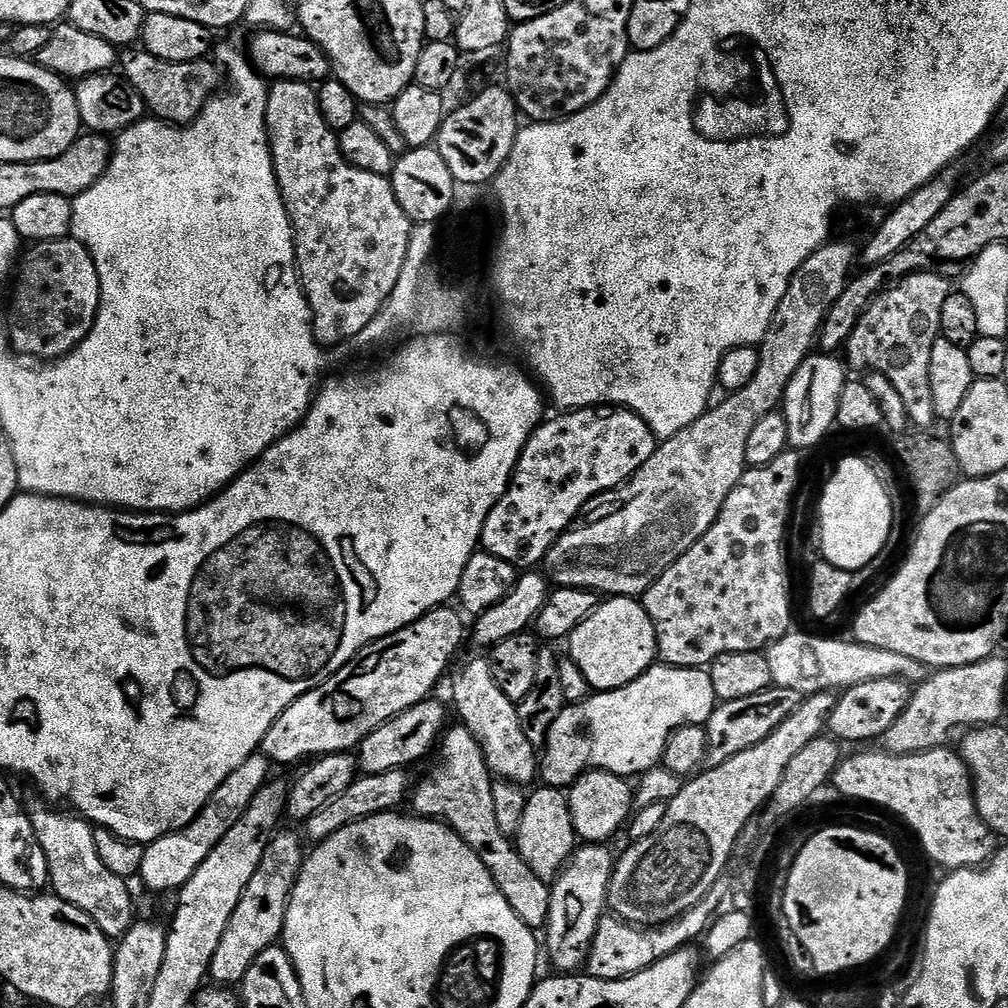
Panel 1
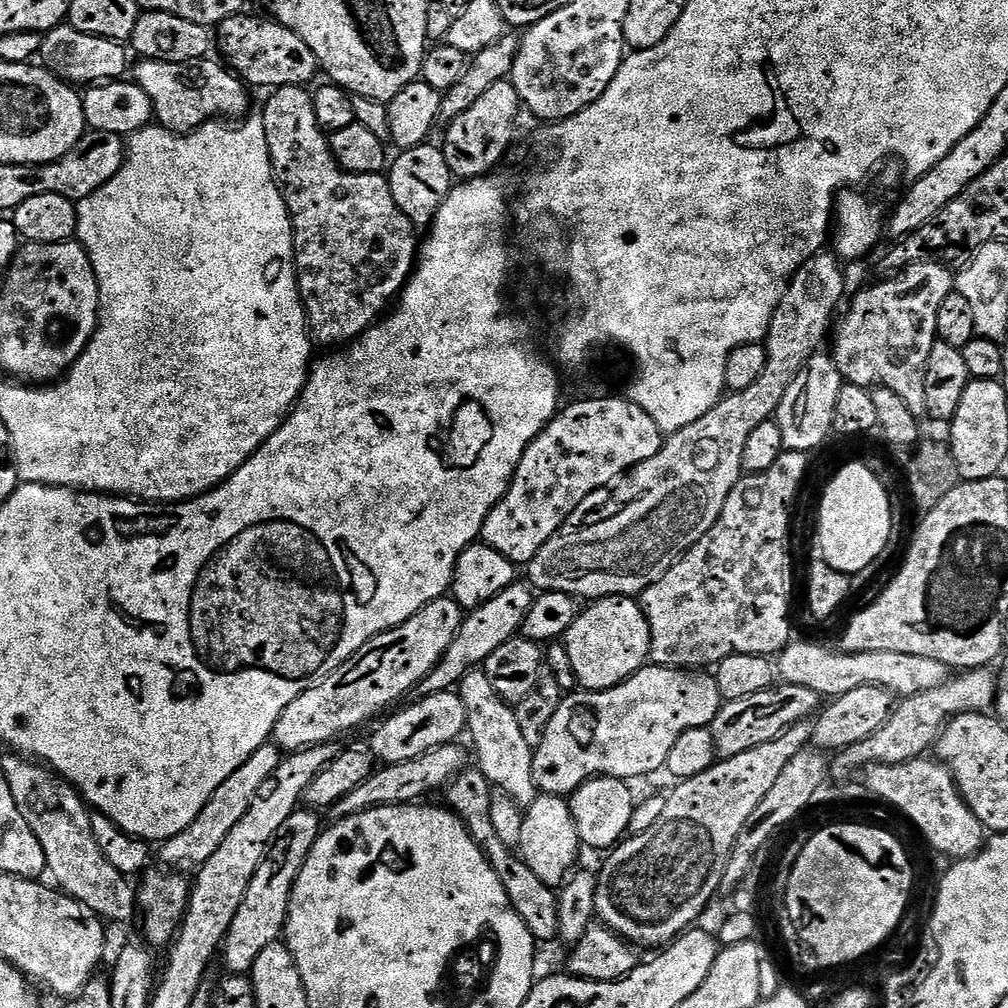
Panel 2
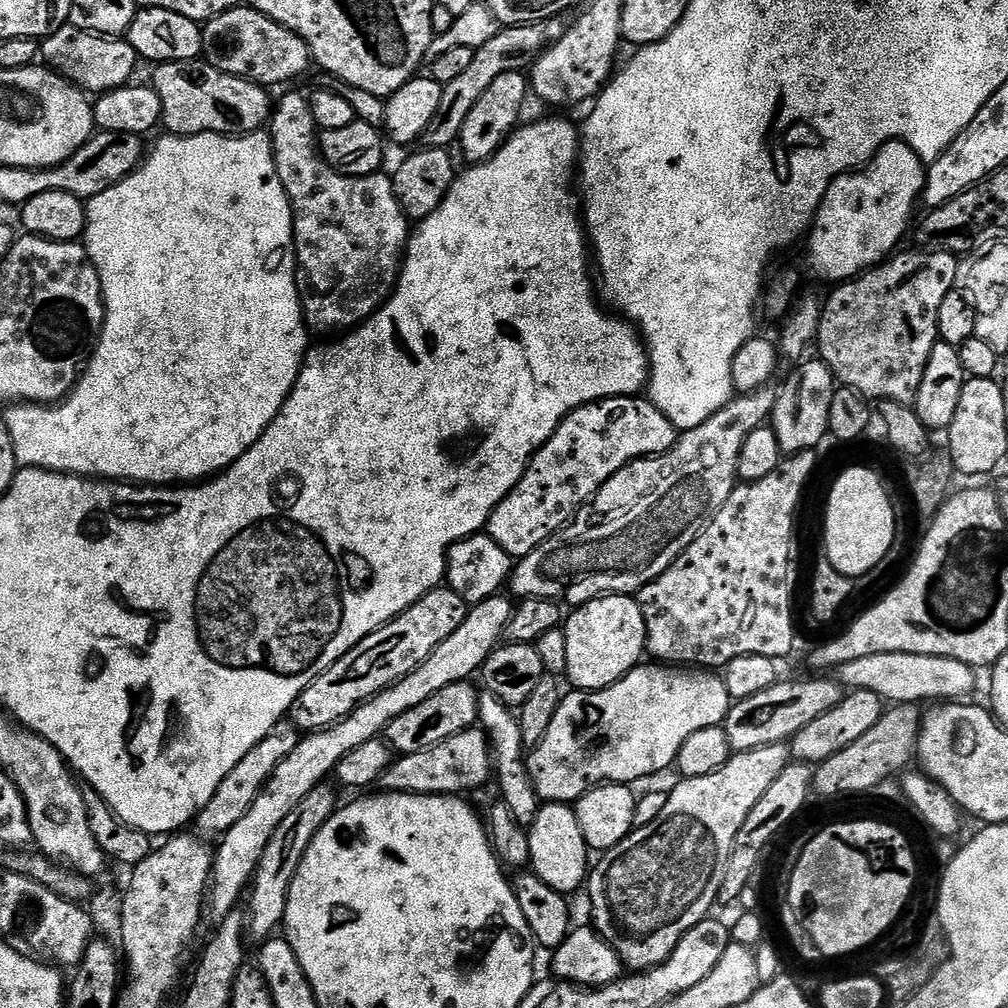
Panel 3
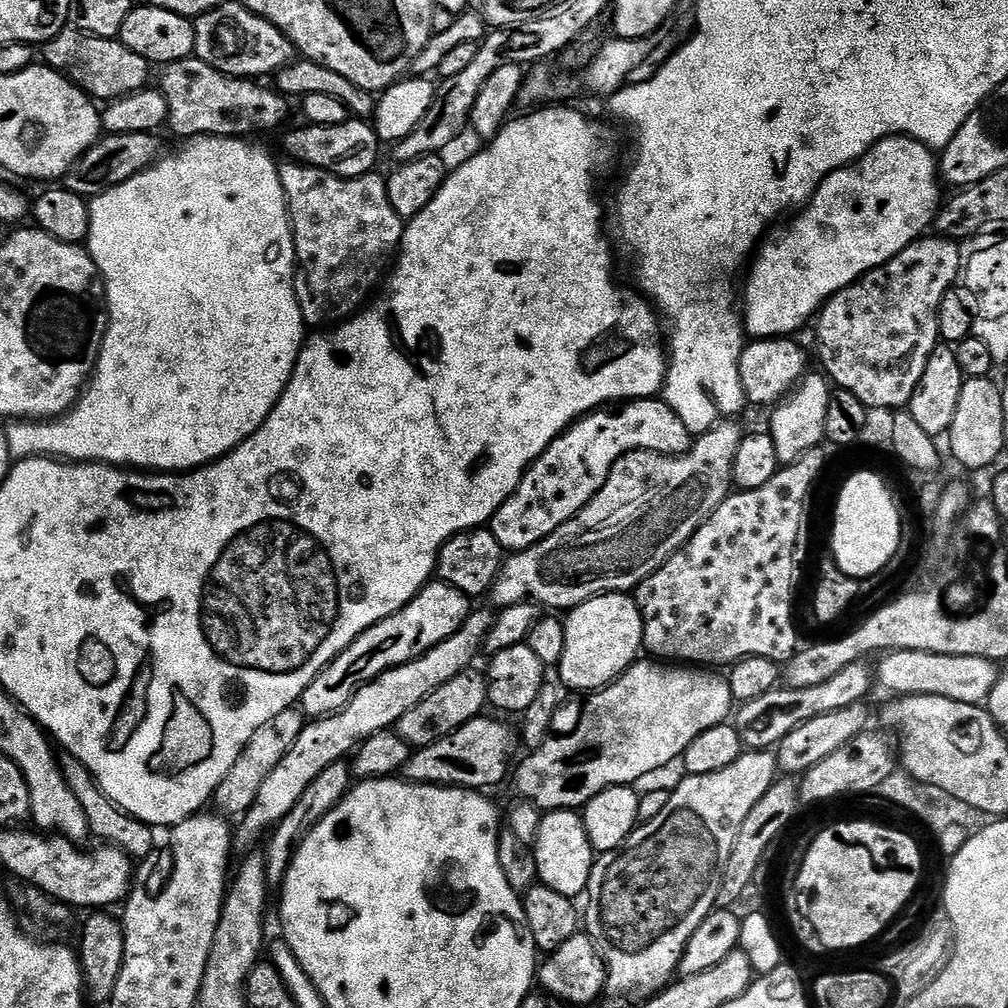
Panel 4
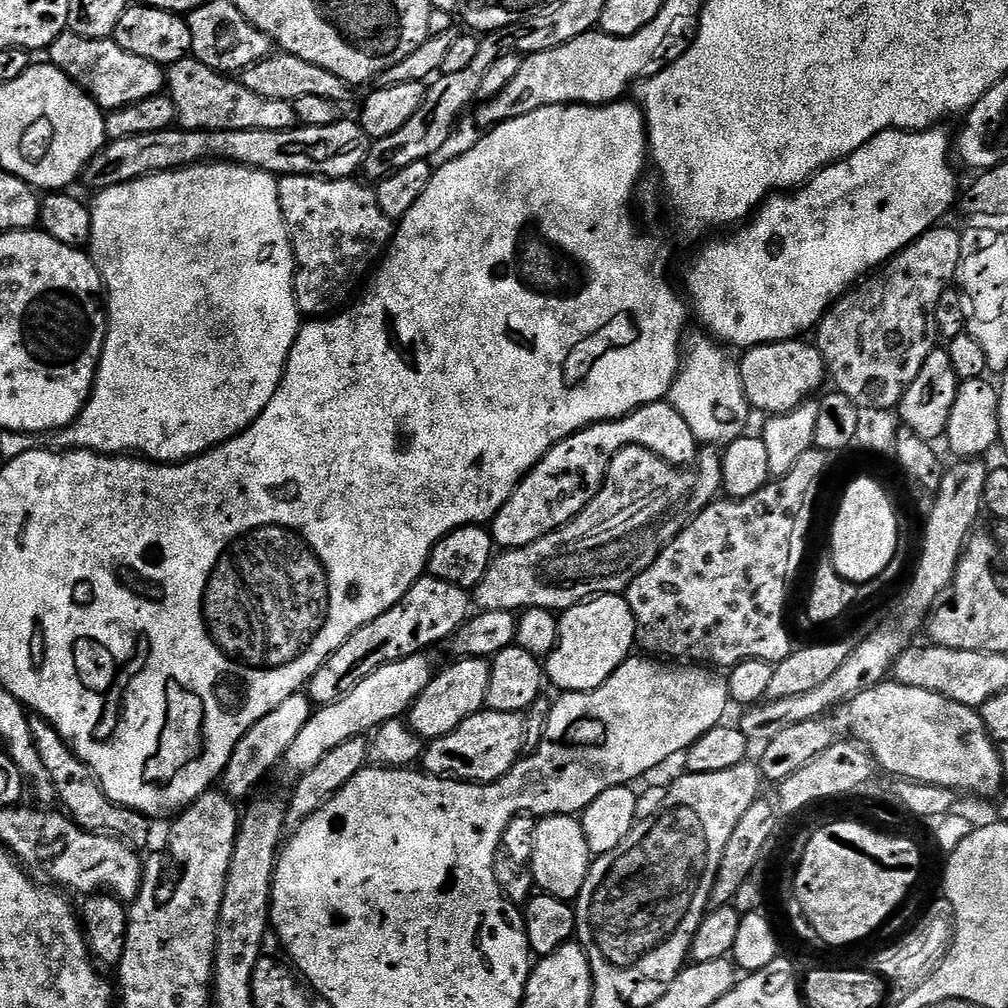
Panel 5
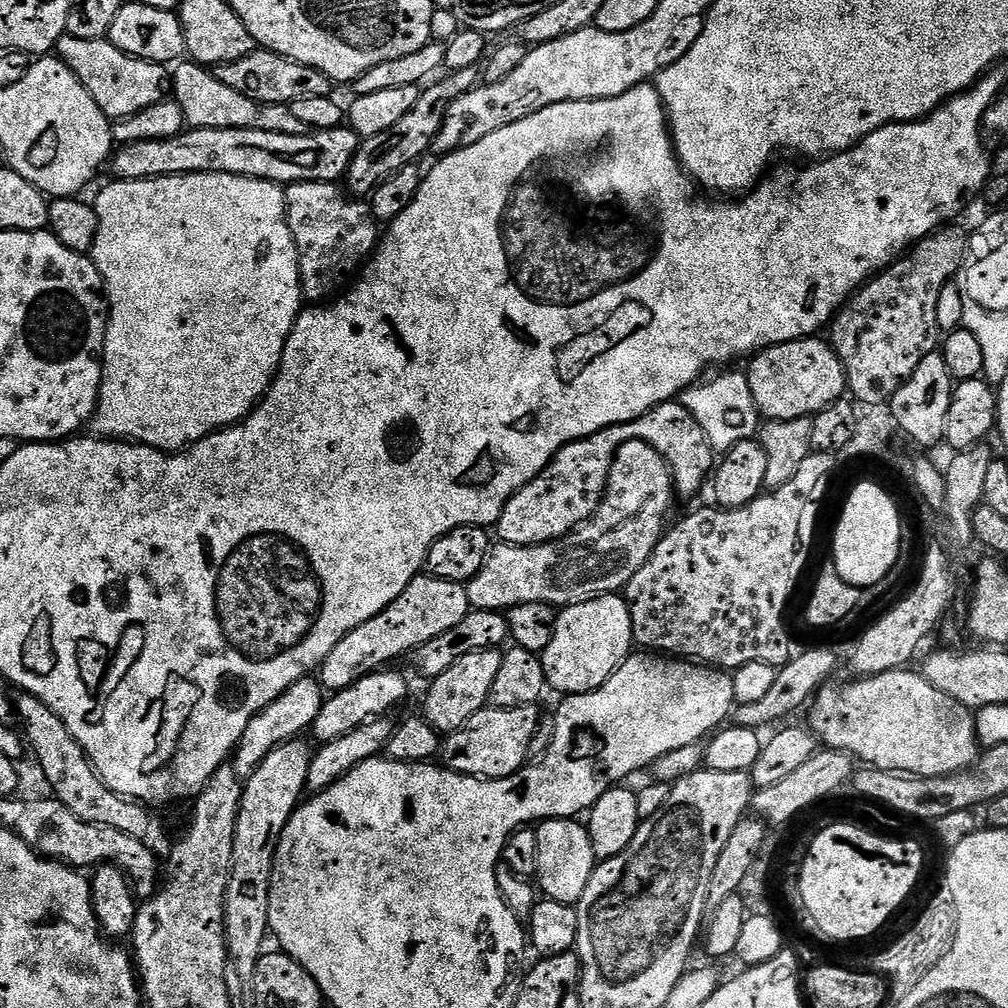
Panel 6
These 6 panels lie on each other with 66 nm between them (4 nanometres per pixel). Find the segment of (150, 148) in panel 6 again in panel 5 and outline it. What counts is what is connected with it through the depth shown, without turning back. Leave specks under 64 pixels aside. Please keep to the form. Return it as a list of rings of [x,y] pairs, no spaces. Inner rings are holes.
[[[345,118],[330,126],[305,128],[297,126],[279,132],[278,130],[226,130],[225,132],[191,132],[188,128],[173,126],[158,130],[154,134],[138,134],[105,143],[104,148],[84,168],[83,183],[95,190],[113,188],[126,182],[140,180],[144,176],[157,176],[160,172],[177,172],[179,168],[191,168],[193,164],[205,162],[227,162],[244,164],[248,168],[257,168],[271,172],[273,176],[325,176],[327,180],[347,180],[355,177],[363,169],[370,141],[355,119]]]

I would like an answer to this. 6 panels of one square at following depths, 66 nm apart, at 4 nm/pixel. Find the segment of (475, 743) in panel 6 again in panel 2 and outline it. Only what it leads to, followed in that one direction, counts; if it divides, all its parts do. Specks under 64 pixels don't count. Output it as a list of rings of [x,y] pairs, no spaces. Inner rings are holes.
[[[459,743],[438,746],[418,758],[409,758],[407,762],[394,762],[377,767],[370,774],[370,778],[366,778],[366,782],[362,782],[362,786],[350,790],[350,794],[346,794],[340,801],[332,805],[330,809],[331,819],[333,821],[344,820],[348,816],[378,806],[414,804],[421,798],[427,797],[424,796],[427,792],[436,792],[440,787],[441,791],[445,786],[451,784],[461,772],[465,771],[467,764],[464,763],[467,760],[469,763],[469,753],[467,751],[464,753],[460,747]]]

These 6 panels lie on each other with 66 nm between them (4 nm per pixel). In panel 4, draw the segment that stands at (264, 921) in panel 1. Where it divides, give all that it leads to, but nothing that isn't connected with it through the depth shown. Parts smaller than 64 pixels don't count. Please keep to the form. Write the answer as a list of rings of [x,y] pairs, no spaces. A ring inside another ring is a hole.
[[[341,762],[334,766],[326,766],[326,770],[322,770],[322,774],[318,774],[318,778],[314,778],[314,782],[310,782],[310,786],[306,786],[306,794],[302,794],[302,798],[298,798],[298,806],[294,806],[294,810],[290,810],[290,814],[286,814],[286,818],[282,818],[282,822],[276,825],[267,837],[266,874],[269,885],[283,885],[288,867],[291,866],[294,854],[300,849],[300,844],[306,838],[306,834],[310,834],[310,830],[316,823],[326,814],[330,814],[330,810],[334,810],[334,806],[338,806],[338,802],[342,802],[342,798],[353,783],[351,767],[347,763]]]

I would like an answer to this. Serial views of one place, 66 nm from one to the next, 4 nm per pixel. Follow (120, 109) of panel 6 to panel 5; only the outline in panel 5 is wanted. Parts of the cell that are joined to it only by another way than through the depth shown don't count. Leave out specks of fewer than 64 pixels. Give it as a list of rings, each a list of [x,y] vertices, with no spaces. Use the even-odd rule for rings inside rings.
[[[66,30],[51,44],[48,55],[49,63],[62,69],[106,112],[161,95],[166,88],[166,72],[161,65],[122,50],[112,38],[88,39]]]

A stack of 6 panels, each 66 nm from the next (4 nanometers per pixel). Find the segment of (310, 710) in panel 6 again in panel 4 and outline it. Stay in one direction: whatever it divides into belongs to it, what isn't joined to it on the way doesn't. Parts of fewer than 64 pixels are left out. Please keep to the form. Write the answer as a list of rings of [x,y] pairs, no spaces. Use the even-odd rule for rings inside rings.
[[[296,706],[287,708],[282,714],[278,714],[278,718],[266,722],[266,726],[262,726],[262,730],[258,730],[258,734],[254,734],[254,738],[246,742],[246,750],[242,750],[242,754],[238,754],[238,762],[230,766],[230,774],[222,778],[214,797],[215,811],[228,818],[243,817],[250,810],[250,806],[254,806],[254,798],[258,798],[262,782],[266,782],[274,766],[278,766],[278,762],[282,762],[282,758],[290,754],[290,746],[298,742],[298,734],[302,734],[305,723],[303,711]]]

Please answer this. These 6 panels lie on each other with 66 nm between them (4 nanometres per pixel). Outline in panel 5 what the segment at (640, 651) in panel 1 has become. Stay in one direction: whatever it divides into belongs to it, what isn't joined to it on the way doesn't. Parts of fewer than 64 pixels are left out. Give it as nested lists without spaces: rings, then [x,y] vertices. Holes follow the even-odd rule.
[[[620,594],[594,596],[573,608],[563,609],[559,617],[560,638],[556,648],[546,657],[546,680],[561,693],[593,692],[601,688],[618,670],[618,666],[633,655],[636,639],[636,619],[627,599]]]

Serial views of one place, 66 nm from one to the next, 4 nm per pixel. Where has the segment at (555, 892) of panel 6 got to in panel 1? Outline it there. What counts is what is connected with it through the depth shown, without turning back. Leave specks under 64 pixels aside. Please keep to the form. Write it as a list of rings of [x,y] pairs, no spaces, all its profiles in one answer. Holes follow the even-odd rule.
[[[547,786],[537,787],[536,790],[526,802],[526,814],[522,814],[522,826],[518,826],[514,843],[526,866],[530,866],[538,878],[552,882],[571,860],[572,853],[578,847],[578,837],[570,818],[567,795],[561,789]]]

